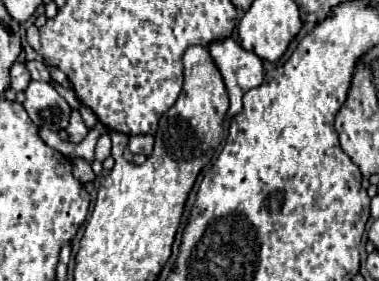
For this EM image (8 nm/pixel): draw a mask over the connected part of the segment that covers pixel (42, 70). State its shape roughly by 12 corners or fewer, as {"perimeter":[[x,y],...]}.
{"perimeter":[[25,62],[33,80],[51,80],[43,62]]}

